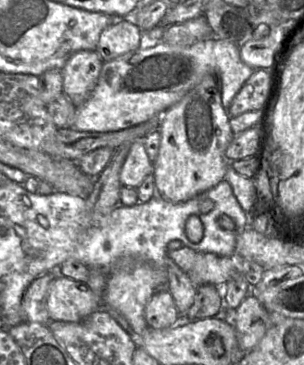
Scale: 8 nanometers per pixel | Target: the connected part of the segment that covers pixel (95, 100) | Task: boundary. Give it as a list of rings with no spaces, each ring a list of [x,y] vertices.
[[[213,38],[191,46],[160,42],[145,45],[124,56],[103,62],[90,96],[76,108],[72,129],[81,132],[115,132],[145,123],[180,101],[205,75],[215,74],[222,84],[222,104],[226,110],[255,70],[240,58],[236,44]]]

